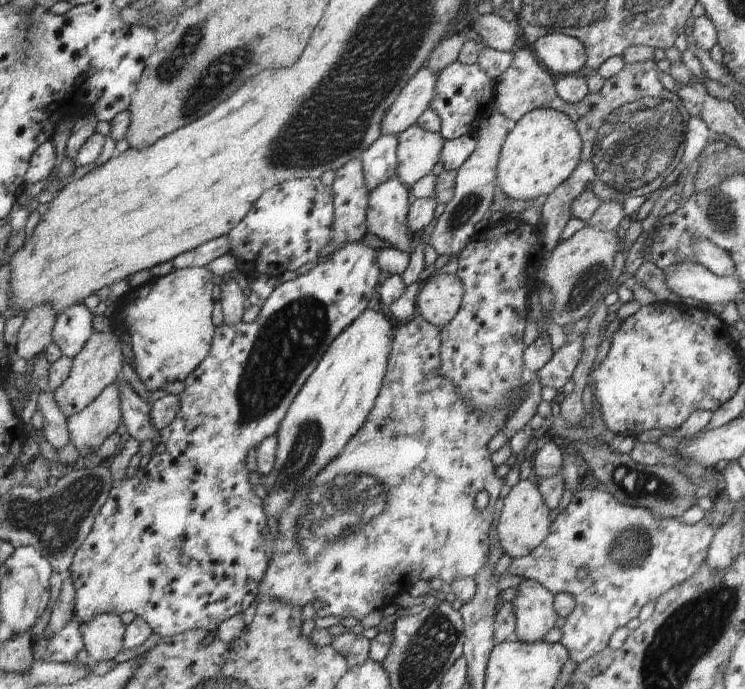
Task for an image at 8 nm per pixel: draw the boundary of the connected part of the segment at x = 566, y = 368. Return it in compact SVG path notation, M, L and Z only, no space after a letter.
M575 335L572 342L562 346L550 361L536 372L540 387L549 386L560 392L563 385L571 380L584 352L581 341L581 336Z

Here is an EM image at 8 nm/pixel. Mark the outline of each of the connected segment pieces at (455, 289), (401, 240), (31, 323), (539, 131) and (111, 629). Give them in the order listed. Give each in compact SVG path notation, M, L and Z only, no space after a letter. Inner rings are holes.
M438 274L423 282L416 304L429 324L443 328L460 311L463 297L463 285L456 274Z
M397 176L387 179L371 191L366 212L367 233L390 242L394 249L410 252L408 244L412 235L406 231L405 223L410 196Z
M41 303L27 312L24 324L16 336L14 350L28 363L53 343L51 336L57 315L49 303Z
M538 108L512 124L502 146L496 170L498 189L511 201L535 200L557 190L580 163L582 140L566 114Z
M113 613L95 615L80 626L85 650L93 663L111 660L123 649L125 626Z

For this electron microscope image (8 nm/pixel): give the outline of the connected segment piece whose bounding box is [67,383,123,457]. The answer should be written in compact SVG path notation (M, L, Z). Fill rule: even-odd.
M118 383L108 386L87 408L67 418L69 441L86 457L117 432L123 422L121 391Z

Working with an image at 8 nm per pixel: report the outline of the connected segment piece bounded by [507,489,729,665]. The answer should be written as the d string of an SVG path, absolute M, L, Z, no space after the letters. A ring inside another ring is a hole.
M577 490L567 510L552 522L544 542L531 554L512 559L507 574L534 580L542 584L552 595L567 593L574 598L575 608L560 628L562 638L559 644L566 648L570 659L580 665L608 648L610 638L616 630L626 627L632 619L638 617L641 608L647 602L657 600L698 571L706 561L707 550L715 533L723 526L724 515L729 509L726 493L720 493L713 501L716 504L713 505L712 518L704 518L697 524L688 526L678 519L653 515L645 507L621 504L607 491ZM580 568L586 570L586 578L578 578Z

